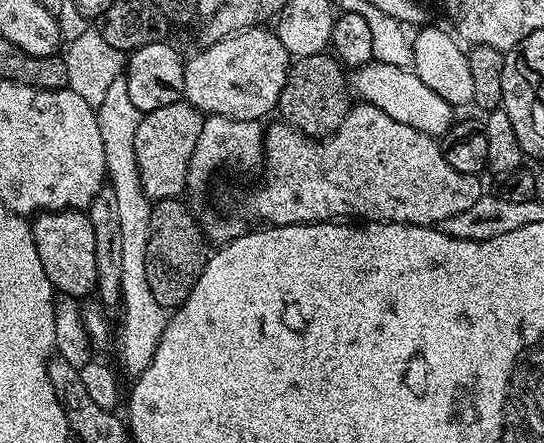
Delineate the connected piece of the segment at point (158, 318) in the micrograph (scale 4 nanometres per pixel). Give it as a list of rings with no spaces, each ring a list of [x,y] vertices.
[[[126,77],[113,80],[106,90],[105,100],[97,107],[97,124],[101,128],[101,140],[105,144],[105,164],[107,182],[117,199],[121,223],[121,292],[123,300],[123,327],[119,330],[119,362],[124,375],[138,376],[149,368],[153,352],[167,327],[168,307],[153,300],[149,288],[149,276],[145,276],[145,248],[149,248],[149,220],[151,219],[152,199],[145,196],[141,188],[141,176],[137,168],[137,152],[133,140],[137,136],[137,124],[141,115],[129,97]]]

